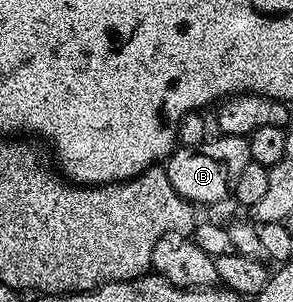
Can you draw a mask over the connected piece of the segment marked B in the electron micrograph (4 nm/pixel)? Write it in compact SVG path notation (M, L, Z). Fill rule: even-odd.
M218 135L215 141L207 139L199 145L182 145L166 158L164 168L172 187L195 207L218 205L234 191L236 179L251 165L250 143L245 136Z

